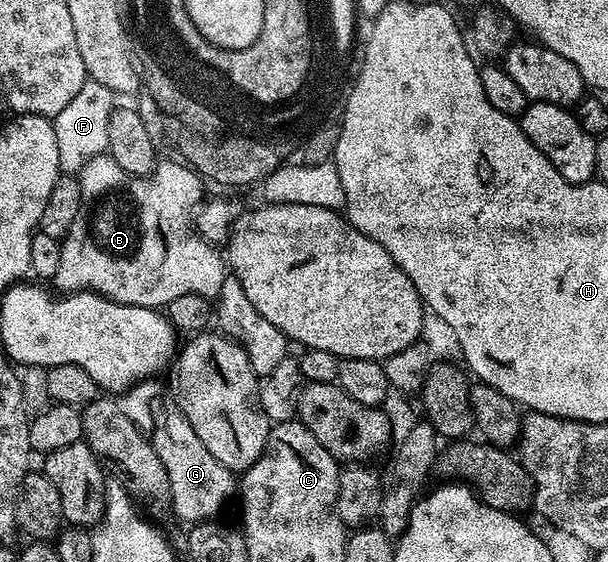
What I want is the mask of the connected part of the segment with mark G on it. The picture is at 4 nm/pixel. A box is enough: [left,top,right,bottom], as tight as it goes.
[117,380,235,524]

